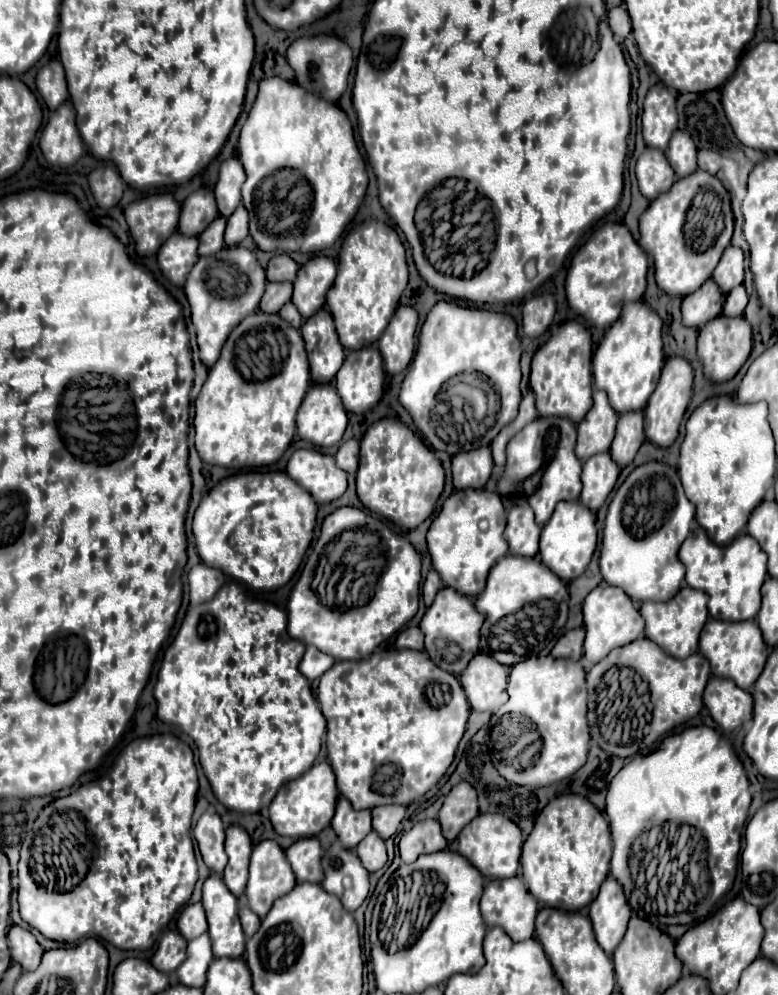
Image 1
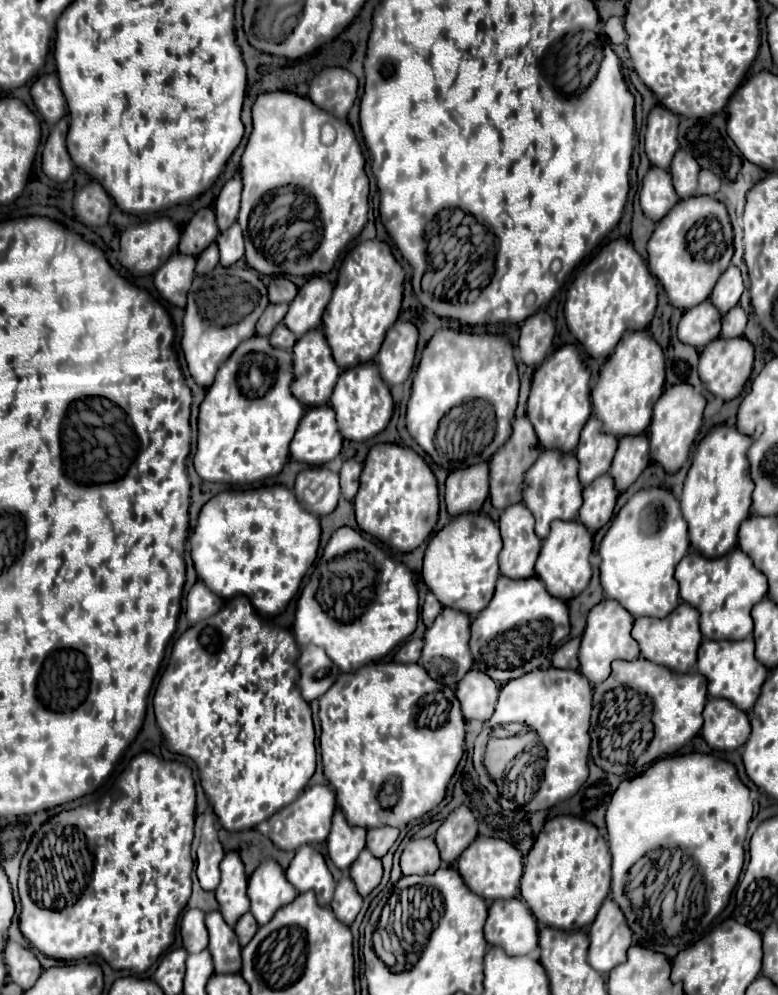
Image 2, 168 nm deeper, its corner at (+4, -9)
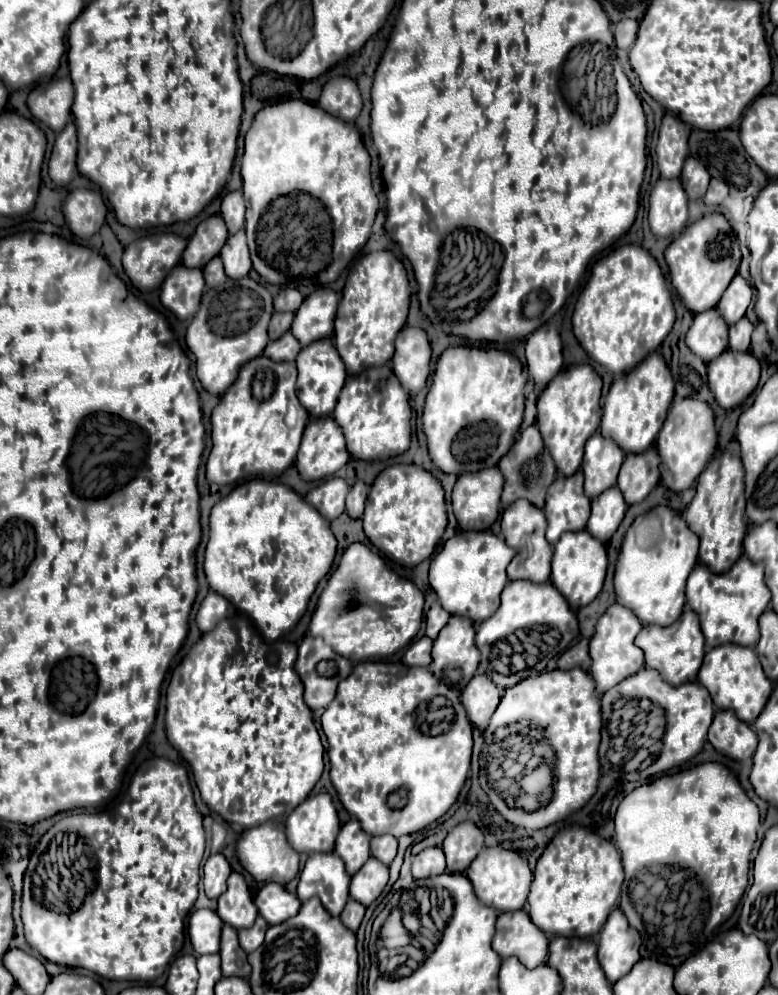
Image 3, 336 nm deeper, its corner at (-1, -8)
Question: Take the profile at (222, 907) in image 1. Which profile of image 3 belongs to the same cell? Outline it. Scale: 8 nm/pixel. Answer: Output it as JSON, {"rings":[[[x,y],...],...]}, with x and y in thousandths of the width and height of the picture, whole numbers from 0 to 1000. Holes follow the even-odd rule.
{"rings":[[[294,930],[287,932],[284,940],[284,974],[289,982],[312,982],[317,984],[323,980],[323,970],[317,966],[317,958],[310,954],[305,946],[305,936]]]}

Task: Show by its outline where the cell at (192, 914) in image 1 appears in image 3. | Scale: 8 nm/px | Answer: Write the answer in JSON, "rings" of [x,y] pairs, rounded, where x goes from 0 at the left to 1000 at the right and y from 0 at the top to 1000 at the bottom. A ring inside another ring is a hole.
{"rings":[[[253,914],[243,922],[243,944],[256,960],[281,958],[287,926],[271,914]]]}

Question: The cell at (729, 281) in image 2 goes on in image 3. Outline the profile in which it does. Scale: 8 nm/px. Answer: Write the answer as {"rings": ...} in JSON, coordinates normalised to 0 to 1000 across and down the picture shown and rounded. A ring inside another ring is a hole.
{"rings":[[[945,276],[934,292],[929,294],[922,313],[934,327],[945,327],[950,321],[958,319],[965,301],[968,301],[968,288],[952,276]]]}

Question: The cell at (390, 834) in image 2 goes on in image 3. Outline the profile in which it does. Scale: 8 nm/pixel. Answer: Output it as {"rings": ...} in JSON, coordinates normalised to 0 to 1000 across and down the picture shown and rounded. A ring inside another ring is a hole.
{"rings":[[[485,839],[477,841],[477,859],[487,863],[495,869],[503,869],[503,865],[510,859],[510,843],[505,839]]]}

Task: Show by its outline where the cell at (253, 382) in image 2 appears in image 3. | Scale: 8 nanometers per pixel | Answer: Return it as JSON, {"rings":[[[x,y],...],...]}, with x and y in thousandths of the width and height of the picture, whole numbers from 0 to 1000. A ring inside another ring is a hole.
{"rings":[[[341,357],[320,363],[305,383],[284,397],[281,407],[274,411],[271,417],[271,427],[274,427],[274,451],[266,461],[266,481],[279,487],[294,487],[307,481],[315,481],[320,477],[330,475],[364,475],[371,471],[379,463],[387,435],[395,425],[395,413],[389,413],[382,397],[379,397],[379,379],[382,379],[382,369],[379,365],[353,365],[343,361]]]}

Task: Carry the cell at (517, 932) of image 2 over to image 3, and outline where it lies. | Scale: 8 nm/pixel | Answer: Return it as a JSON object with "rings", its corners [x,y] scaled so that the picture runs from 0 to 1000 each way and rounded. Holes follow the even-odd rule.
{"rings":[[[672,914],[641,920],[639,938],[636,938],[636,944],[634,944],[634,954],[641,958],[644,964],[665,962],[677,974],[688,974],[688,972],[693,972],[703,966],[703,952],[706,952],[706,944],[701,942],[698,936],[693,936],[685,930],[685,926],[680,924],[680,920]]]}

